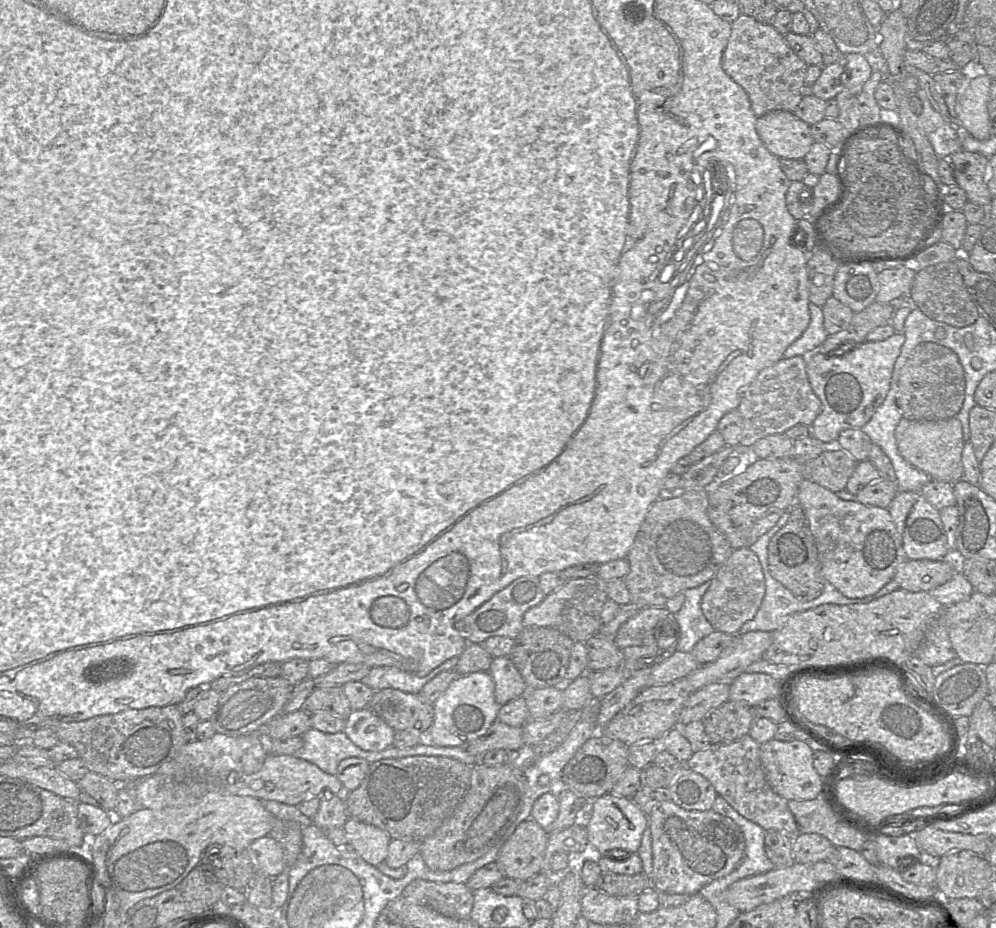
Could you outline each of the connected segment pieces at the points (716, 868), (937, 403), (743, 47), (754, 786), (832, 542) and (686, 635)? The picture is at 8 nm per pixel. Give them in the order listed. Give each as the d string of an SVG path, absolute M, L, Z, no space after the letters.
M665 800L658 803L648 816L648 828L652 838L652 871L649 877L652 887L659 893L695 894L713 880L728 875L744 858L745 839L741 829L732 819L712 809L685 810L673 801Z
M933 342L920 343L914 348L901 370L898 386L903 418L912 421L956 417L965 400L965 372L957 355Z
M745 14L731 23L731 35L724 49L724 72L747 93L756 117L774 111L794 112L803 98L802 84L808 65L788 46L770 23L761 23Z
M748 734L729 744L710 744L704 750L693 752L685 766L705 777L713 785L717 795L723 797L744 818L758 824L765 831L776 830L794 836L798 833L797 823L788 808L788 801L776 794L766 781L760 761L760 745Z
M806 479L800 484L797 504L803 508L809 521L824 580L845 597L857 599L875 594L893 579L897 567L908 560L902 546L901 534L887 508L841 500L835 493Z
M710 582L685 590L685 601L674 619L678 623L677 647L679 652L691 653L696 644L713 633L715 629L705 618L701 602Z

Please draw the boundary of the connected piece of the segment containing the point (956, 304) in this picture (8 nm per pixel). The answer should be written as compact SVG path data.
M955 260L917 268L908 301L930 319L955 328L967 327L979 317Z

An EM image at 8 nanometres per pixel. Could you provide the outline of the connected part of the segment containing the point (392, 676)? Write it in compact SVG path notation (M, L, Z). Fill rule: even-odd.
M452 657L433 669L426 676L416 676L392 666L372 667L369 674L361 680L374 691L393 688L405 693L420 694L426 683L441 672L454 671L459 657Z

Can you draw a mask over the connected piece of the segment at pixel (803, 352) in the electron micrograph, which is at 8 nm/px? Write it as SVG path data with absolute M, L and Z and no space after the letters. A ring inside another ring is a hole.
M809 303L810 321L803 332L783 354L783 359L795 356L806 357L815 352L828 337L824 328L822 309L813 303Z

